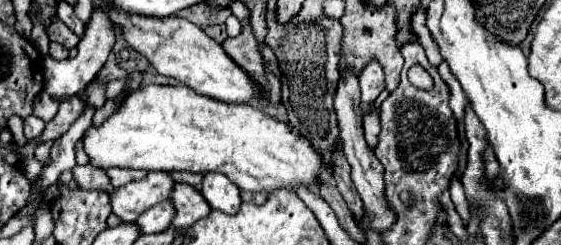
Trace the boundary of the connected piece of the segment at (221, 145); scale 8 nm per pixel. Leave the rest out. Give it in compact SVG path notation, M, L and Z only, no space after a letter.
M147 85L143 89L131 91L129 97L123 101L123 105L101 125L101 127L89 127L89 131L83 137L85 143L85 153L91 159L91 165L99 167L99 169L109 169L109 167L123 167L123 169L145 169L145 171L189 171L189 173L209 173L209 171L217 171L223 173L231 179L231 183L235 183L239 189L243 191L273 191L273 189L293 189L293 185L309 185L315 187L321 177L319 177L319 167L321 167L321 157L319 153L309 145L309 141L305 141L305 137L301 135L293 135L289 125L283 121L273 119L271 115L263 113L257 105L249 105L249 103L223 103L199 93L193 93L193 89L185 87L185 85Z

